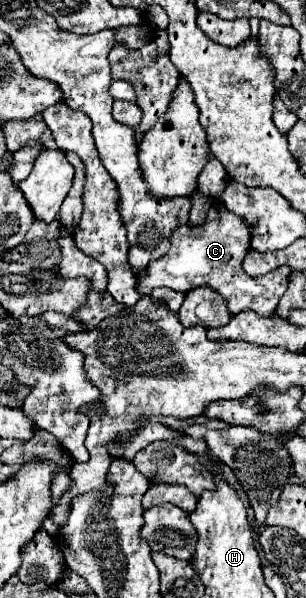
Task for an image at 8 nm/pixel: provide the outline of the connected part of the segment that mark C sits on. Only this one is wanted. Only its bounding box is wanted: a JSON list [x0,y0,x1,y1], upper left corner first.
[138,201,288,317]

